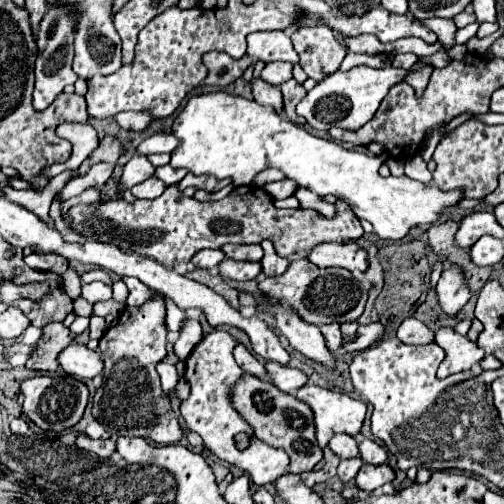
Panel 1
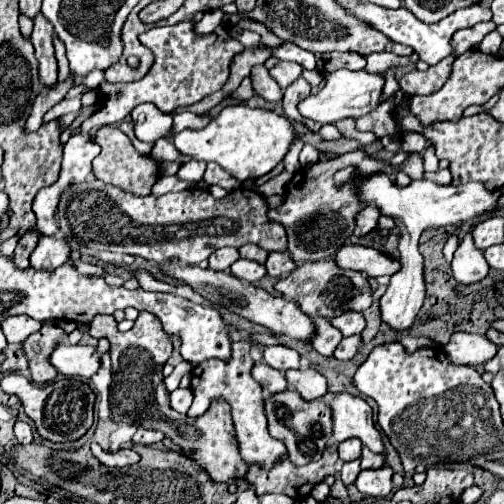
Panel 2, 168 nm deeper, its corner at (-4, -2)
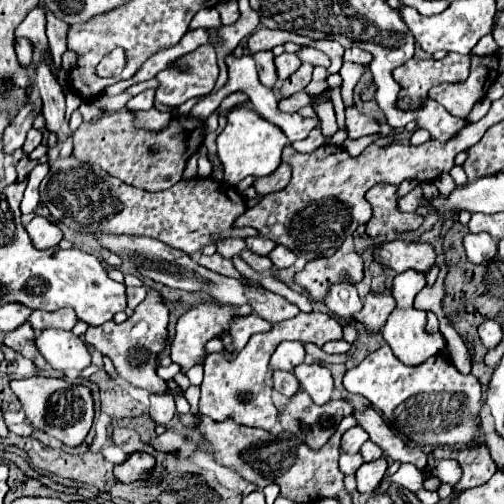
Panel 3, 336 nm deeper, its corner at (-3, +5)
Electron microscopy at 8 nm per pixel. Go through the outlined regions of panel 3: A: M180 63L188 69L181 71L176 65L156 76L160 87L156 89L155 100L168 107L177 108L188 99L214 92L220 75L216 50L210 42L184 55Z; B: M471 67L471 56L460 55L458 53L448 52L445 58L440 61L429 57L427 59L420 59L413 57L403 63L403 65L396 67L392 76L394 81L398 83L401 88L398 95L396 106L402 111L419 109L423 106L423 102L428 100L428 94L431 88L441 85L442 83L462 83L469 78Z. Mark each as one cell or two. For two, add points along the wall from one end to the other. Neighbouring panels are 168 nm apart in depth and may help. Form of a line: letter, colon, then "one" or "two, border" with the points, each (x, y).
A: one
B: one

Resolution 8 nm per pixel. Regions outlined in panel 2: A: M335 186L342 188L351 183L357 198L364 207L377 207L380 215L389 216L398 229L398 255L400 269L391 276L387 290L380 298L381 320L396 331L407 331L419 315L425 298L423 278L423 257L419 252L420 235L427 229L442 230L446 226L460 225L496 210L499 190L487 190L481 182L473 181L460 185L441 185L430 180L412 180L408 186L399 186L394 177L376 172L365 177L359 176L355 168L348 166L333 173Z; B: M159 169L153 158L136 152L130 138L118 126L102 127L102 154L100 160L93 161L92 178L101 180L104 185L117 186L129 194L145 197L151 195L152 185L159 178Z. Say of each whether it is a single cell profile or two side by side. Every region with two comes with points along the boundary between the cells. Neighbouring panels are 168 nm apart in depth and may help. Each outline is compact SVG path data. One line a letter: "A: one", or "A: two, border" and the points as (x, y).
A: one
B: one

